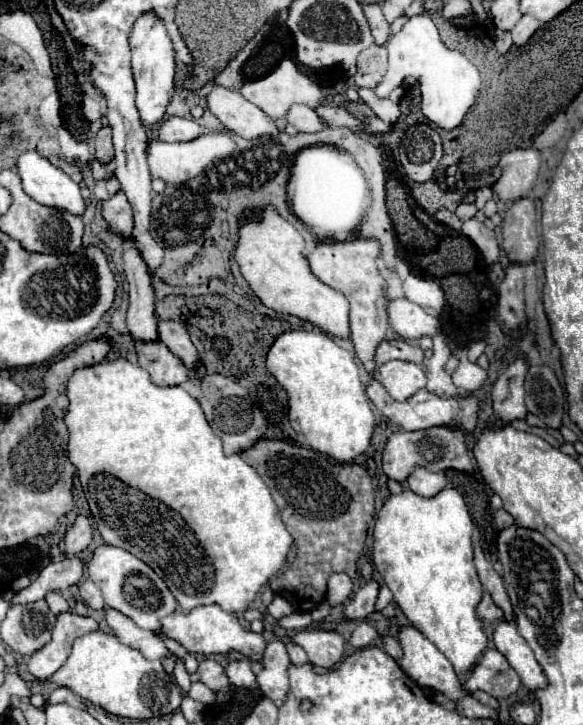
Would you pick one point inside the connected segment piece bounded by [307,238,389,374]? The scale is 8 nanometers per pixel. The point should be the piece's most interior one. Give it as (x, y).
(349, 267)

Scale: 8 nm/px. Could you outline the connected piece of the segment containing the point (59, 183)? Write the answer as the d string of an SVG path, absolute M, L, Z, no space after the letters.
M23 152L17 160L17 170L23 180L25 194L35 202L79 216L85 212L85 200L79 184L37 152Z

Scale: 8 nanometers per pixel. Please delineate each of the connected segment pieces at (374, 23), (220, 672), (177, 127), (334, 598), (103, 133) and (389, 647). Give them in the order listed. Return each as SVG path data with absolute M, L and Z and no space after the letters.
M365 4L363 12L365 12L367 20L369 20L375 44L385 46L387 40L389 40L389 36L391 36L391 24L385 20L385 16L381 12L381 6L379 4Z
M209 658L203 660L199 664L199 676L201 676L201 682L205 686L209 686L211 690L219 692L219 690L225 690L229 686L229 678L225 674L225 668L215 660L209 660Z
M167 118L159 126L161 142L189 142L203 134L203 126L189 118Z
M339 572L339 574L331 574L329 576L329 590L327 590L327 602L331 606L339 606L343 604L353 592L353 582L347 574Z
M103 126L97 132L97 160L103 164L109 164L113 160L113 142L111 142L111 128Z
M385 636L383 637L383 643L384 643L385 651L394 660L397 661L402 656L403 654L402 648L399 642L397 641L397 639L390 637L390 636Z

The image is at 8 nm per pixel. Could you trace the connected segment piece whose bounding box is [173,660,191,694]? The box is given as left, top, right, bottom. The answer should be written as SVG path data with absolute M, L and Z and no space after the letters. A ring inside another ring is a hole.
M179 660L179 662L175 664L175 672L173 672L173 676L175 676L177 686L187 694L189 688L191 688L191 680L189 680L189 674L187 674L187 670L185 670L185 666L183 666L183 660Z

